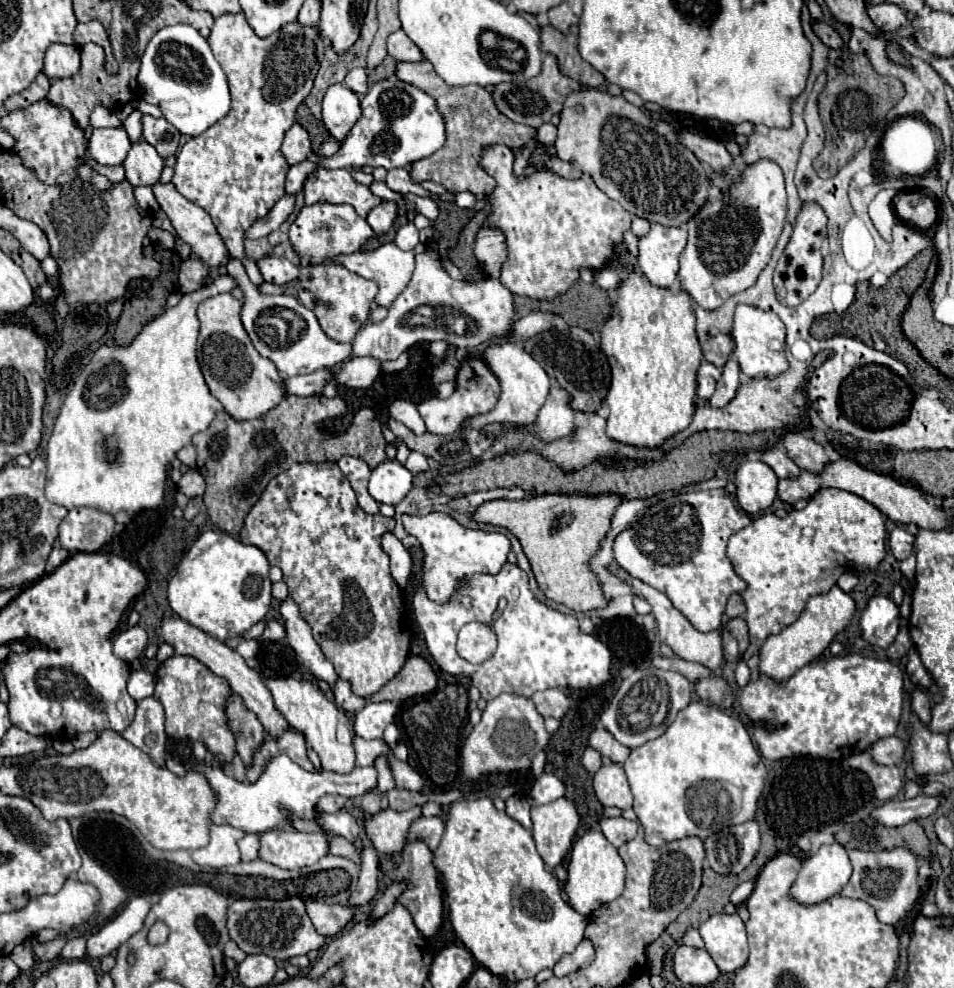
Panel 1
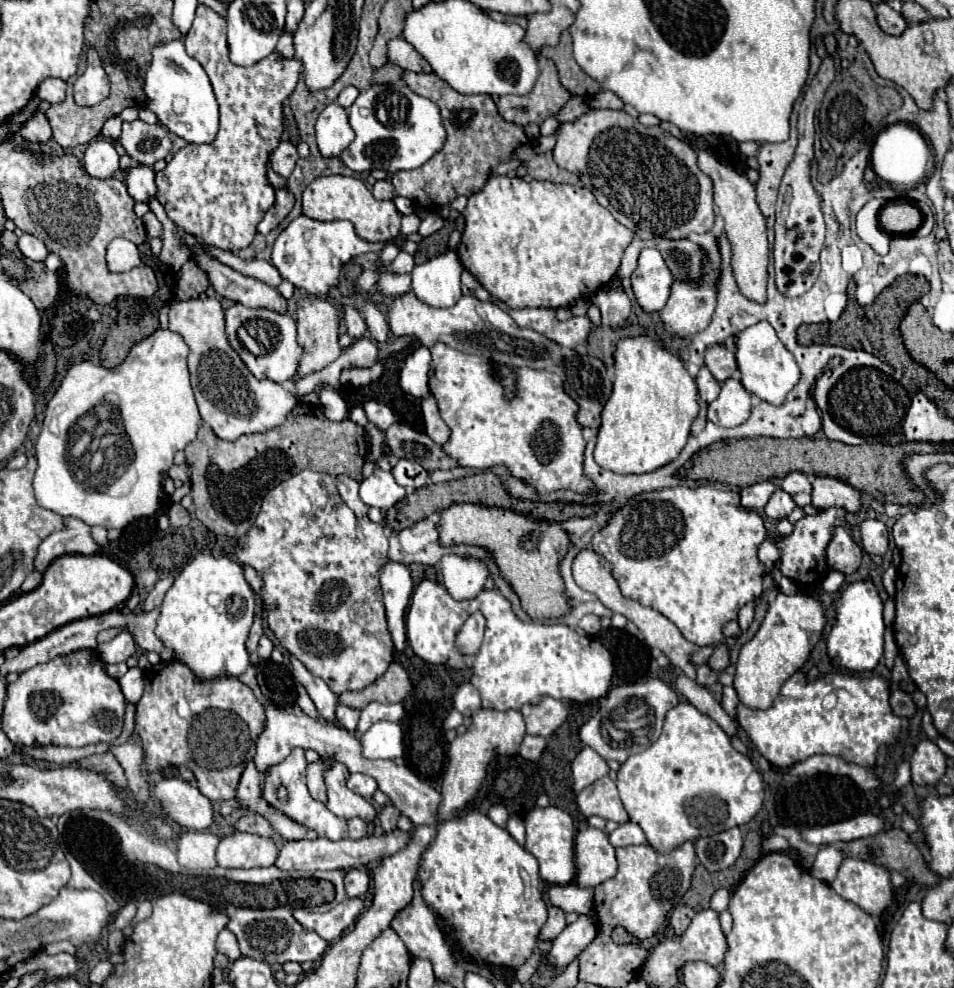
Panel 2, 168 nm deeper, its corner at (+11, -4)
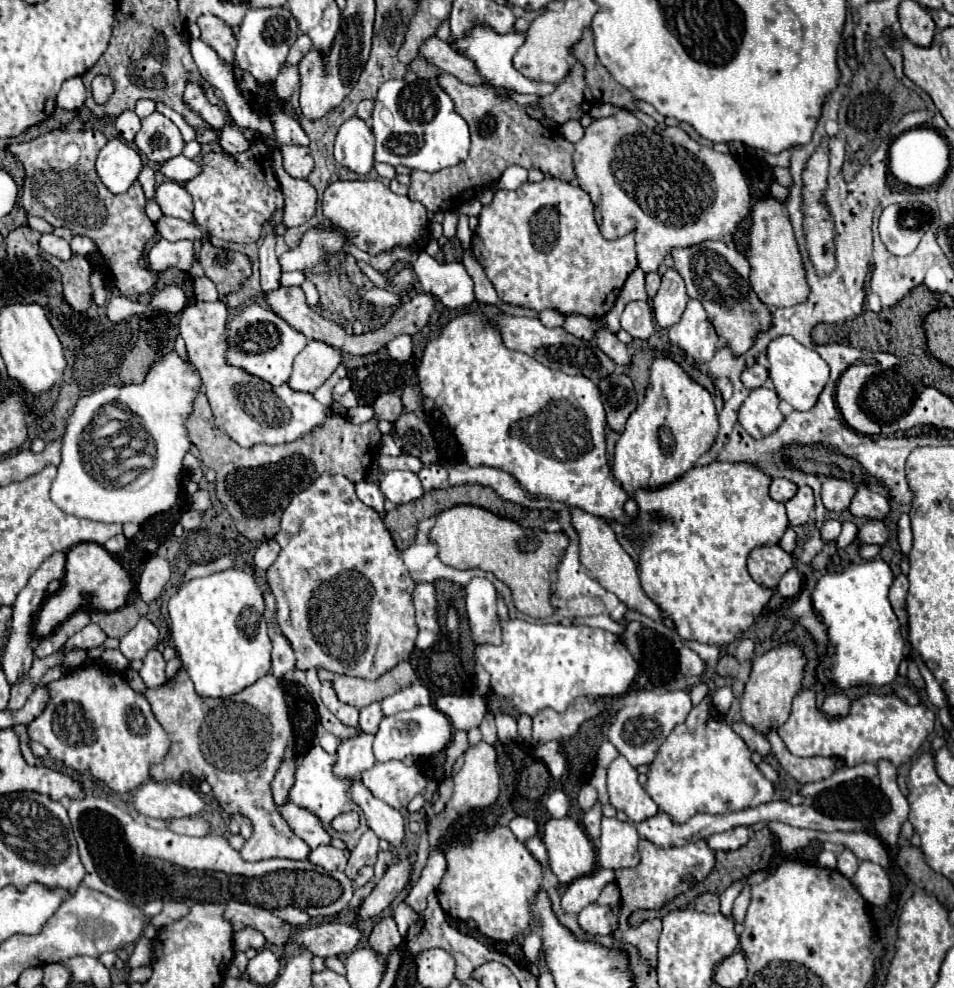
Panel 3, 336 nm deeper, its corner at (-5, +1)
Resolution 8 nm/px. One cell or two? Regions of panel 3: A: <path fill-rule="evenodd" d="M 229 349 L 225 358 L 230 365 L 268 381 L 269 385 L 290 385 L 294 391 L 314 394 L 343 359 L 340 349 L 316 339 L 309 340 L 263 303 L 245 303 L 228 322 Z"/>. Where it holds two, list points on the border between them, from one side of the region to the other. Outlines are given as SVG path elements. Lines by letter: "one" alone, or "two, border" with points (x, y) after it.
A: two, border (309, 340), (295, 357), (291, 373), (286, 381), (287, 383)

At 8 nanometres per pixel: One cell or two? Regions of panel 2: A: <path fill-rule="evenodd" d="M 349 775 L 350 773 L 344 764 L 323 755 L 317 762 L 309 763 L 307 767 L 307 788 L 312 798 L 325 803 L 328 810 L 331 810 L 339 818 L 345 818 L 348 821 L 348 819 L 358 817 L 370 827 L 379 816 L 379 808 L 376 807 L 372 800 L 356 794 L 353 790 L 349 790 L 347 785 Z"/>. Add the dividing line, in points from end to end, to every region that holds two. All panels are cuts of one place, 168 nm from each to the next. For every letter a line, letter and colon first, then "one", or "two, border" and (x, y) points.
A: two, border (322, 758), (325, 758), (330, 764), (324, 773), (324, 784), (326, 787), (325, 803)

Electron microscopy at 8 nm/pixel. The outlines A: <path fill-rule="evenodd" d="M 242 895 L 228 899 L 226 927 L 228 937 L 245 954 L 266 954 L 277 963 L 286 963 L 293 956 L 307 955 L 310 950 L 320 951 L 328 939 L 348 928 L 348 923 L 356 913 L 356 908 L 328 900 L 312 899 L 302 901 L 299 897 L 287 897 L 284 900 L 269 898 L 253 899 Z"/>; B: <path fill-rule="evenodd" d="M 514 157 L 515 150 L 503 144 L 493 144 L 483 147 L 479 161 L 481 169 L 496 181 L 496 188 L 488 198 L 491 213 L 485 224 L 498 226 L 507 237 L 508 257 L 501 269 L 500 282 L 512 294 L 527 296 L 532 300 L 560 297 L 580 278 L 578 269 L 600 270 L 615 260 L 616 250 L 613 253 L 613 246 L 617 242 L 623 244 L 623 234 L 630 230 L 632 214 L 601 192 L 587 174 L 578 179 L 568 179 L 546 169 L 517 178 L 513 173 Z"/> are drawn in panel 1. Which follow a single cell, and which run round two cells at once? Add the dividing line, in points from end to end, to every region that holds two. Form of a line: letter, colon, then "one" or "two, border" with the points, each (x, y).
A: two, border (305, 902), (305, 910), (312, 926), (327, 939)
B: one

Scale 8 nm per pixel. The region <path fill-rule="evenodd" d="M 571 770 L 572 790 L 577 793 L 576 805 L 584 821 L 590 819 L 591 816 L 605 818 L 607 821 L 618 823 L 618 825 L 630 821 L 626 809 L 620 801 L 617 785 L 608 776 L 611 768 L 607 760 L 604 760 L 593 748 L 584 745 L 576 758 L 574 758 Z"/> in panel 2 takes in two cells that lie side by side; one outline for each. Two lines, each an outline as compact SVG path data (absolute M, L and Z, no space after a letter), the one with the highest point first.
M584 745L574 758L572 765L572 790L580 793L581 790L596 782L598 778L608 775L611 768L608 761L604 760L593 748Z
M608 775L598 778L596 782L577 793L576 805L584 821L591 816L605 818L618 825L630 821L620 801L617 785Z

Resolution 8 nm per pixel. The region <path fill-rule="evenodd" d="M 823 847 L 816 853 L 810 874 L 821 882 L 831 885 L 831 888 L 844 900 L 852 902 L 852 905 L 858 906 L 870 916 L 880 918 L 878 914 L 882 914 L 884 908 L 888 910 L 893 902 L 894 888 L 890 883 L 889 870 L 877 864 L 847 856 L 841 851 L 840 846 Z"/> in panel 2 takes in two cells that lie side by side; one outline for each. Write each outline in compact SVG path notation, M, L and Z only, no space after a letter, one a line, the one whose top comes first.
M823 846L816 853L815 860L812 863L810 874L821 882L829 885L835 880L838 869L845 858L845 853L841 851L840 846Z
M845 855L831 888L852 905L880 918L893 902L894 888L887 868Z

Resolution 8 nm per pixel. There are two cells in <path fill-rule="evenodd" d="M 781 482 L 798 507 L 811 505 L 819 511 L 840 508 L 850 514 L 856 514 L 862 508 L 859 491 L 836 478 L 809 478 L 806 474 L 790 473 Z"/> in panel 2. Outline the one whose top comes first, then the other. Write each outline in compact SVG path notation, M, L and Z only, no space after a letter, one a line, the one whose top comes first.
M790 473L781 482L784 491L792 496L794 503L798 507L812 505L813 486L811 484L811 478L806 476L806 474Z
M813 477L812 505L817 510L840 508L845 513L856 514L862 508L859 491L852 486L830 477Z

